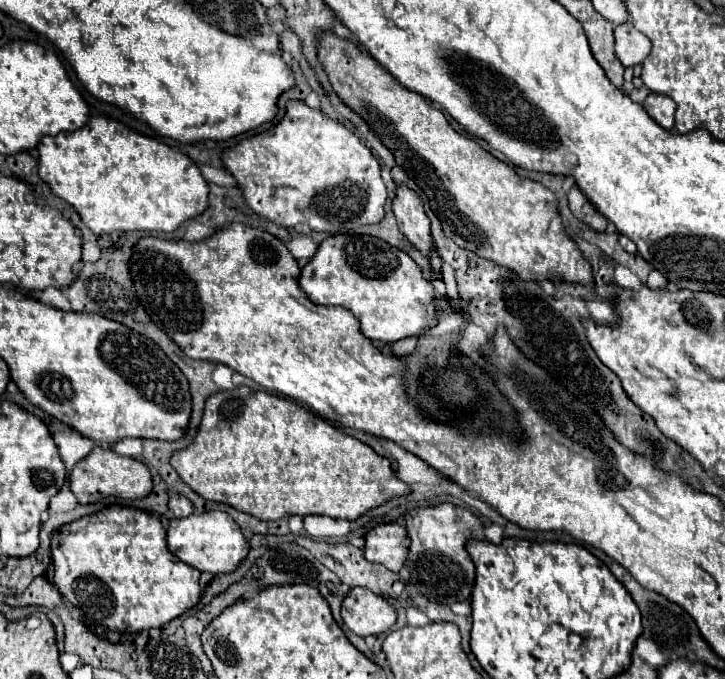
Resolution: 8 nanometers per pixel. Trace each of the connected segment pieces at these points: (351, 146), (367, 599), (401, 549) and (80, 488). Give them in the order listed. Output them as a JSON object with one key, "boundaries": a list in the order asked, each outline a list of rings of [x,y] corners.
{"boundaries":[[[[300,100],[286,104],[284,118],[266,132],[244,138],[240,144],[222,152],[224,168],[236,178],[244,202],[260,216],[278,226],[306,224],[316,232],[348,232],[364,224],[378,224],[384,218],[386,186],[380,176],[380,164],[372,152],[338,120],[328,118],[320,110],[306,106]]],[[[352,588],[340,614],[344,624],[358,636],[378,636],[396,622],[394,608],[368,588]]],[[[398,522],[378,524],[364,536],[364,540],[366,544],[362,552],[368,562],[382,564],[392,572],[398,572],[404,566],[408,536],[402,524]]],[[[96,446],[84,460],[80,460],[72,470],[70,470],[70,490],[78,498],[80,504],[90,504],[90,502],[100,502],[106,496],[118,496],[124,500],[134,500],[134,498],[144,498],[152,490],[152,478],[148,468],[130,458],[130,456],[118,456],[110,448]]]]}

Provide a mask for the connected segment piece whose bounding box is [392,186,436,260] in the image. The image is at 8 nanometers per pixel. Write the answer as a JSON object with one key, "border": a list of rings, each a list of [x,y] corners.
{"border":[[[398,186],[392,210],[406,240],[416,246],[424,254],[424,258],[432,260],[432,256],[436,254],[436,246],[430,234],[430,220],[422,208],[422,200],[412,190]]]}

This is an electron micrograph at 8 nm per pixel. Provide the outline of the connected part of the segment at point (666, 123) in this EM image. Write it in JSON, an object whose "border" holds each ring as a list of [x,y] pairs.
{"border":[[[650,92],[648,98],[644,100],[644,110],[646,110],[662,128],[672,130],[672,126],[674,126],[674,112],[676,112],[676,104],[674,104],[672,98]]]}

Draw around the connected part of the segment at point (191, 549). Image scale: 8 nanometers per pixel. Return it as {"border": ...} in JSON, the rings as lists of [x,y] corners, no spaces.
{"border":[[[216,510],[190,514],[188,518],[172,518],[166,530],[166,540],[172,554],[176,554],[182,562],[194,566],[200,572],[210,574],[232,572],[240,564],[240,560],[248,554],[248,540],[240,532],[238,524],[226,512]]]}

